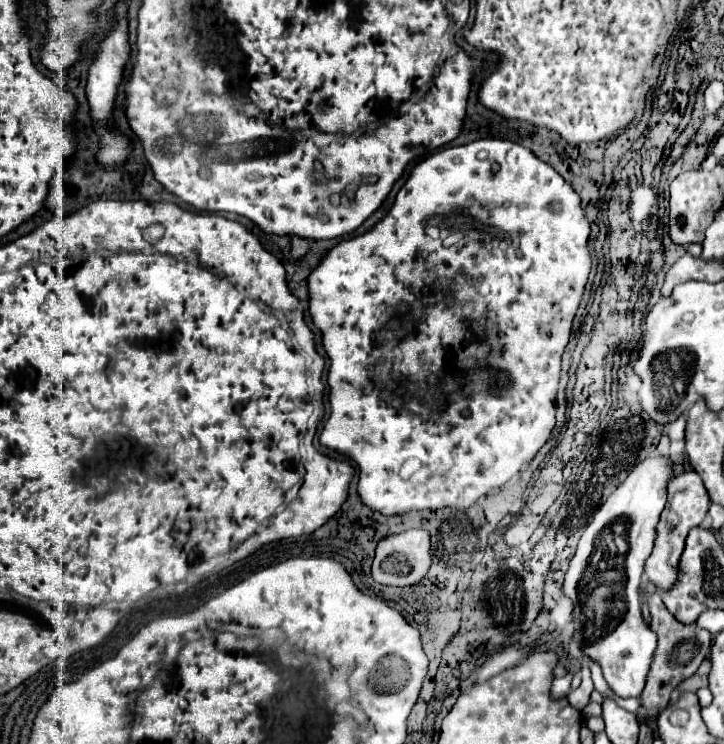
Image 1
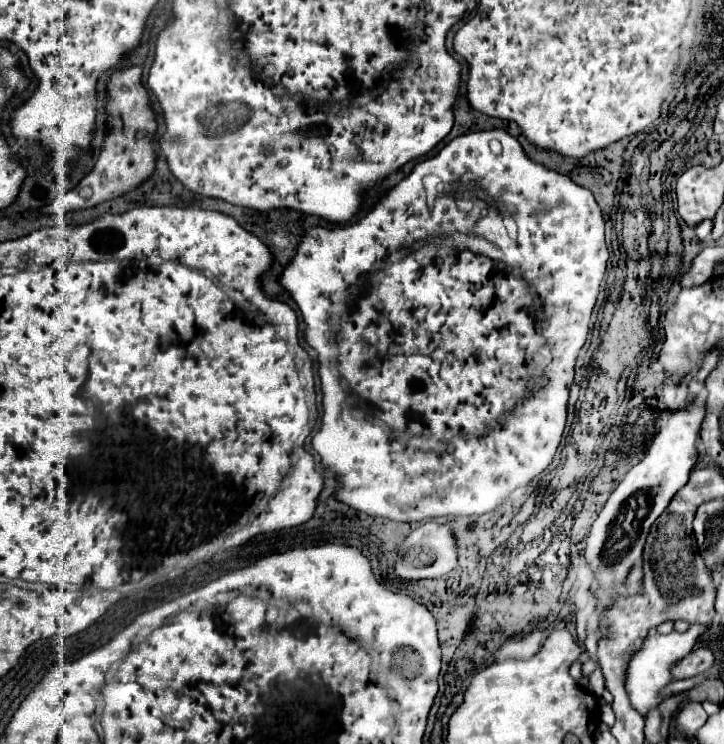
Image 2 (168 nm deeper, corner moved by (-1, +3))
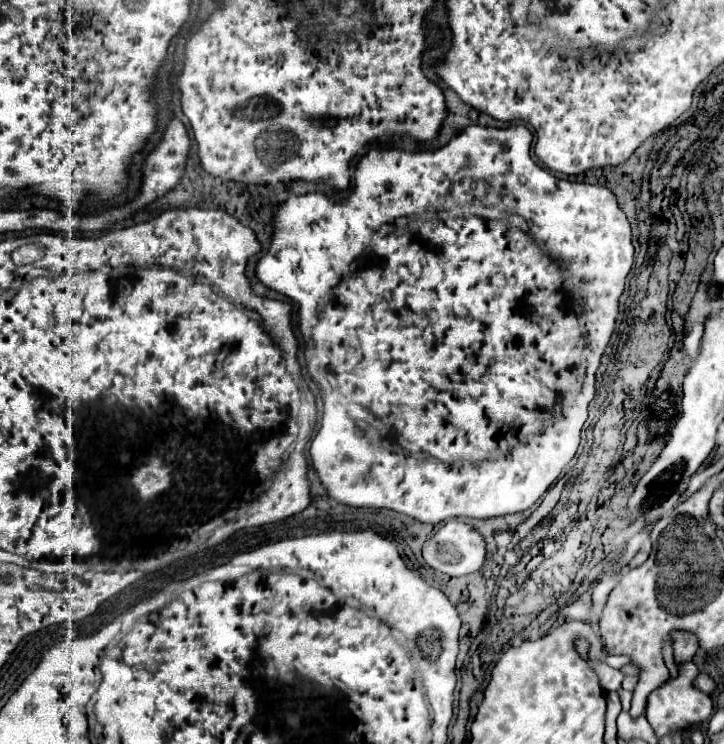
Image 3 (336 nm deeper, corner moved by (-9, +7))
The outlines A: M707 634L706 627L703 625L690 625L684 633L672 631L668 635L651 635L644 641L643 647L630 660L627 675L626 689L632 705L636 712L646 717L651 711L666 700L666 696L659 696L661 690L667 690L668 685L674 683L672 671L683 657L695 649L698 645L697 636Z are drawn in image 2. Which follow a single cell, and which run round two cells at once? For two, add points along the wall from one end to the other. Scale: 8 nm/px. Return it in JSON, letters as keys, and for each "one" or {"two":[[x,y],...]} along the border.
{"A":"one"}

